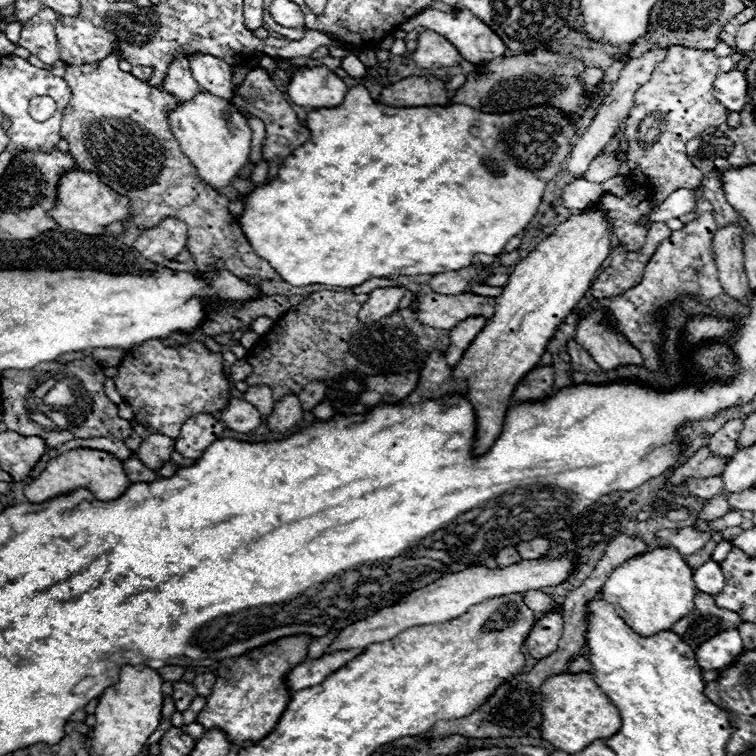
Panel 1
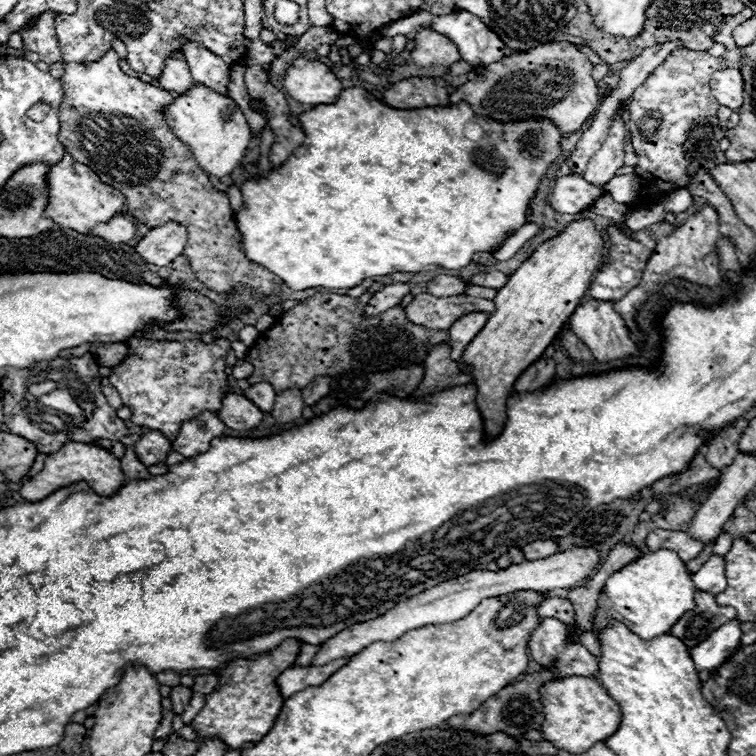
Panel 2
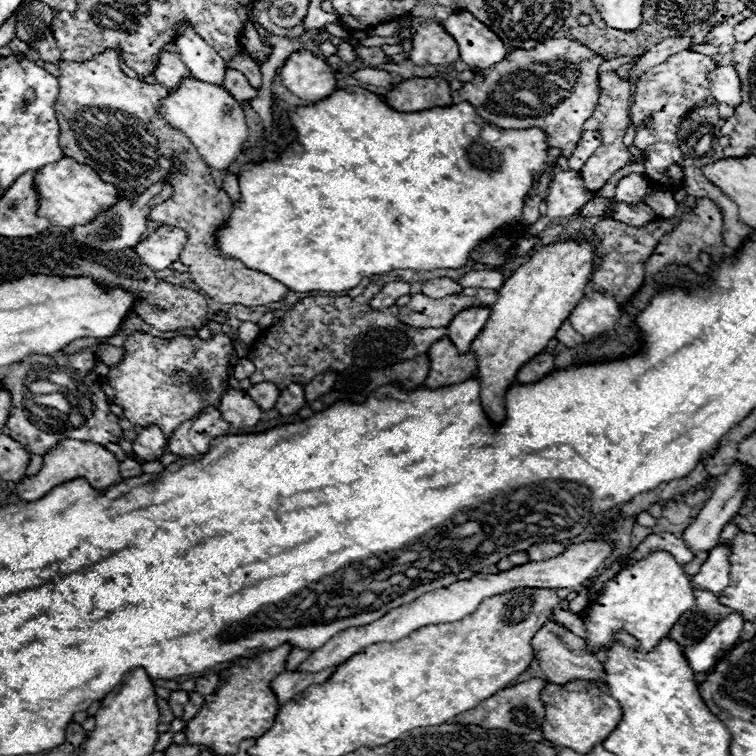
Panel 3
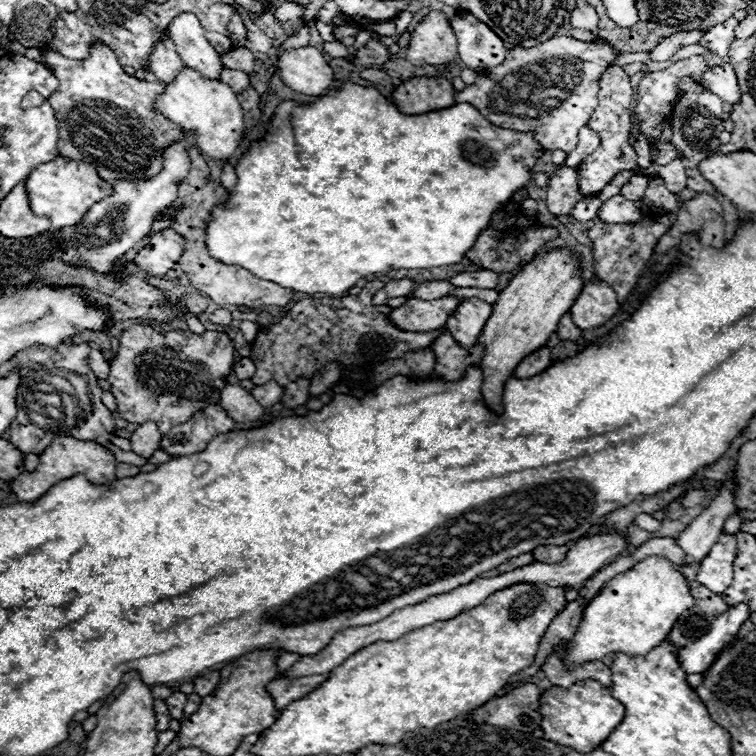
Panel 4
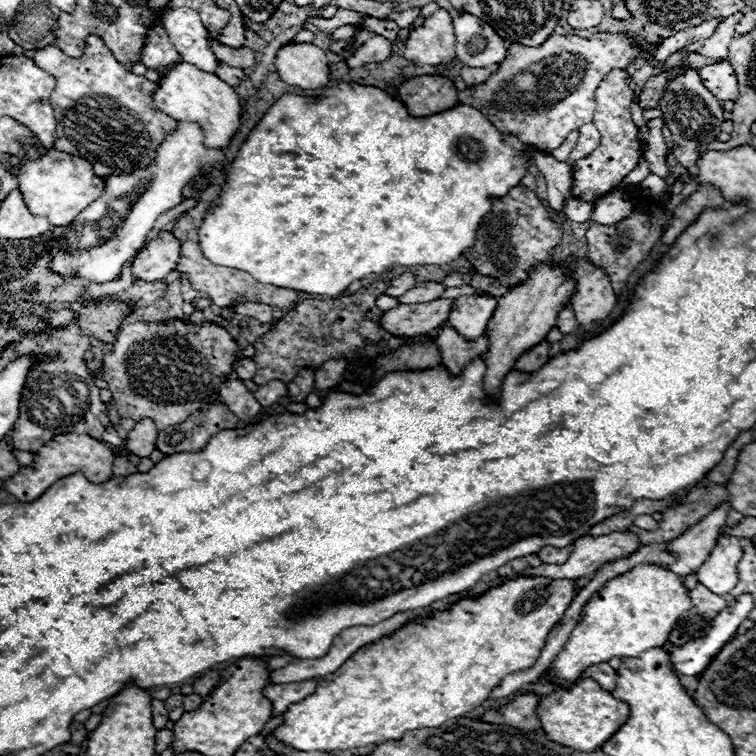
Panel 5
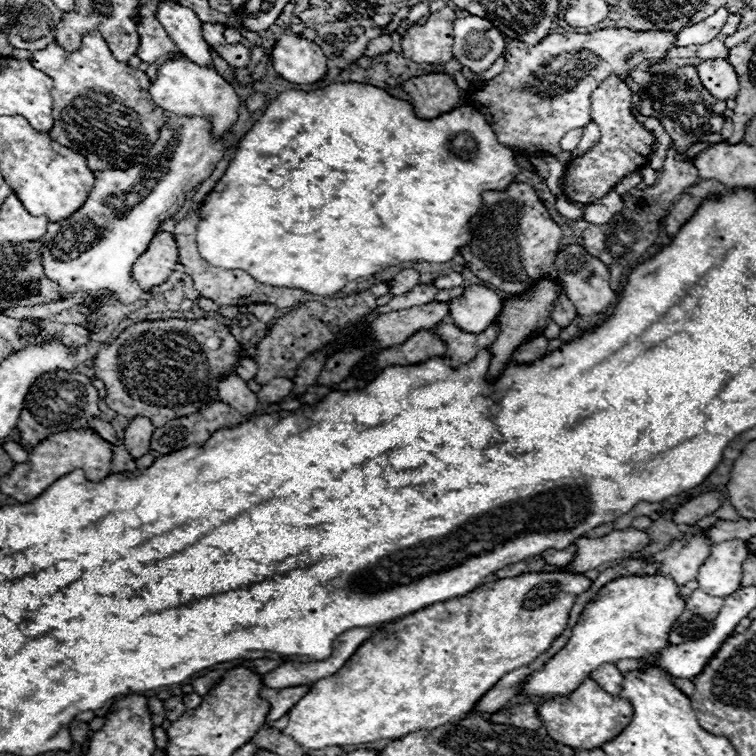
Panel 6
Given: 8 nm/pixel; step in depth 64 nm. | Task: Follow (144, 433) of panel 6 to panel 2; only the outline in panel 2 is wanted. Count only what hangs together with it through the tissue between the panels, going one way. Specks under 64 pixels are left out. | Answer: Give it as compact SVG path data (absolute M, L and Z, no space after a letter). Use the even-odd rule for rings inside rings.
M150 430L138 440L138 444L134 446L134 452L136 452L138 460L146 466L162 464L162 462L166 462L166 456L172 452L172 440L164 438L162 432Z

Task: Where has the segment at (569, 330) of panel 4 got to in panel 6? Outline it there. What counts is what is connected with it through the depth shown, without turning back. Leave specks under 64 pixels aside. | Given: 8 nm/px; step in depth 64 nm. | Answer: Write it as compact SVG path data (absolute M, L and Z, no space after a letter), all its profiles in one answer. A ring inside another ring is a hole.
M562 294L562 296L554 302L552 320L554 320L560 328L566 328L574 318L576 318L576 308L574 308L574 304L566 298L566 294Z

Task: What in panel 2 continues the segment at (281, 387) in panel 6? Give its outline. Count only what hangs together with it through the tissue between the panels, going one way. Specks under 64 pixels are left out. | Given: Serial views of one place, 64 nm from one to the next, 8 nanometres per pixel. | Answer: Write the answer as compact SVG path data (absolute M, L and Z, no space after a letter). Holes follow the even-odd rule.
M260 382L256 386L250 386L248 390L244 390L244 396L248 400L252 400L262 412L272 412L276 392L274 392L274 388L268 382Z

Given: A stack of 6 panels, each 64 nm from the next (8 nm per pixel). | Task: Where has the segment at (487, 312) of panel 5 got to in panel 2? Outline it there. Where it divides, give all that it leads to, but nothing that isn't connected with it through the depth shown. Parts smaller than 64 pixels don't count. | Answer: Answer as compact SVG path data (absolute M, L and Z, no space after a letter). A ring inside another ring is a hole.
M472 312L472 314L458 318L452 324L452 328L448 330L450 332L450 346L452 346L452 360L460 360L462 352L472 342L472 338L484 328L486 320L488 320L486 312Z

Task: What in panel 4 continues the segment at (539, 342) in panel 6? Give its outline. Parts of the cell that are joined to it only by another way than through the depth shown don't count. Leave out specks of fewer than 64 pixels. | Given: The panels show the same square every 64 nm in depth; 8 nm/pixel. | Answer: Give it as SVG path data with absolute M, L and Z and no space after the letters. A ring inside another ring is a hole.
M540 348L534 354L526 356L518 366L514 376L516 378L532 378L538 372L544 372L548 366L552 366L552 356L550 356L550 348Z

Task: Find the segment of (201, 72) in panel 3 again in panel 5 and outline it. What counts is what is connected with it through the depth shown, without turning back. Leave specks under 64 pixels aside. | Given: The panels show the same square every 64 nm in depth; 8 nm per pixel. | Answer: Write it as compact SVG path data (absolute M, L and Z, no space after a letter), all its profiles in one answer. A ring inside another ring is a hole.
M190 8L170 10L164 16L164 30L170 36L170 42L178 50L184 62L198 66L204 72L216 72L218 58L208 46L208 32L200 22L200 16Z

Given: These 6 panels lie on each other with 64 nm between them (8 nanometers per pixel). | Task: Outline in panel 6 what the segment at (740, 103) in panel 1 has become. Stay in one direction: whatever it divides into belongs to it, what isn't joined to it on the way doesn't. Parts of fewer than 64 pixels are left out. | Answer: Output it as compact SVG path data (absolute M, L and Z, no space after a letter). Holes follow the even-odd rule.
M718 58L702 62L698 66L698 76L704 88L708 88L708 92L718 100L728 100L738 94L738 78L728 60Z

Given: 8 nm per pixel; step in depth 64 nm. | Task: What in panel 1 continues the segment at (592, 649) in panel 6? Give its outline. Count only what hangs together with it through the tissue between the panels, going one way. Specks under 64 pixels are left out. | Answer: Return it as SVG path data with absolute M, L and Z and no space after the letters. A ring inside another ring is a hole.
M654 548L642 556L626 560L608 576L604 588L604 598L614 604L616 612L624 622L642 636L652 636L662 630L670 630L680 616L686 616L694 608L696 586L692 580L692 570L674 548Z

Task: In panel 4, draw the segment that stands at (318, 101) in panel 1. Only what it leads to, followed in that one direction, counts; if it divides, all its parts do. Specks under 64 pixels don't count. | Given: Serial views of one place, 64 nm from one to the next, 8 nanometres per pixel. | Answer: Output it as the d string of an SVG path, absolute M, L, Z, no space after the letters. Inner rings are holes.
M312 46L284 52L278 62L278 76L288 88L306 96L322 96L334 82L324 54Z

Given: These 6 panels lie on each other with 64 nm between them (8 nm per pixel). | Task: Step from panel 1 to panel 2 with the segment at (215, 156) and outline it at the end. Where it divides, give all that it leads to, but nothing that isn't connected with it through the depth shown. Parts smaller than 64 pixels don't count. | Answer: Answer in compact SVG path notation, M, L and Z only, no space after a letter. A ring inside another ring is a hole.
M194 84L186 94L178 96L170 106L166 106L164 116L172 132L190 148L194 160L210 178L220 180L230 176L232 170L240 166L252 134L244 114L232 98L222 96L202 84Z

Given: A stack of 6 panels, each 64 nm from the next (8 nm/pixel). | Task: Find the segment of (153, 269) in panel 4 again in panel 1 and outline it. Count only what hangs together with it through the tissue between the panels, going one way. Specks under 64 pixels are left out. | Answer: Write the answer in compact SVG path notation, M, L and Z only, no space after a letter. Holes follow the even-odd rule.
M166 218L156 228L144 230L136 238L134 248L144 258L160 264L160 262L166 262L166 260L174 258L176 254L180 254L186 246L186 238L188 238L186 224L176 218Z

